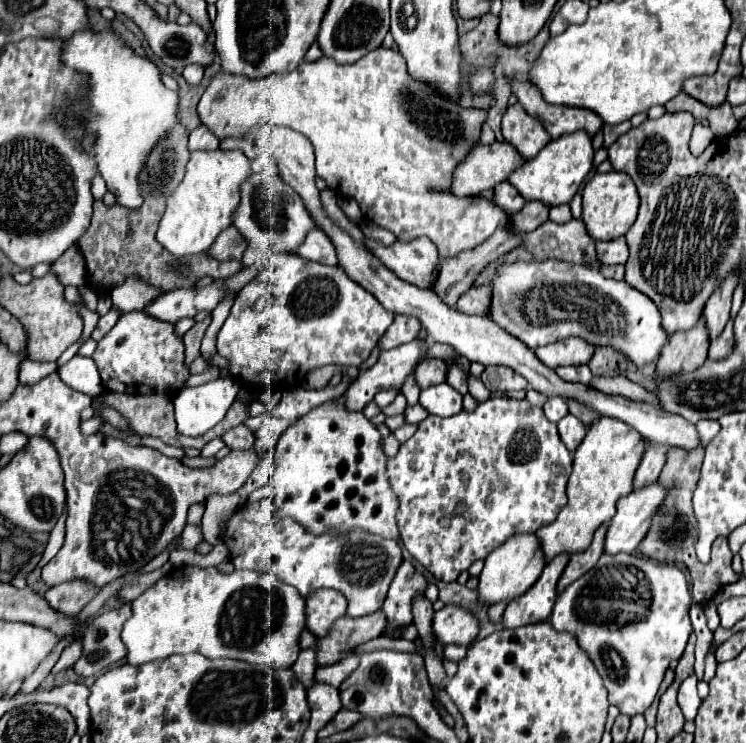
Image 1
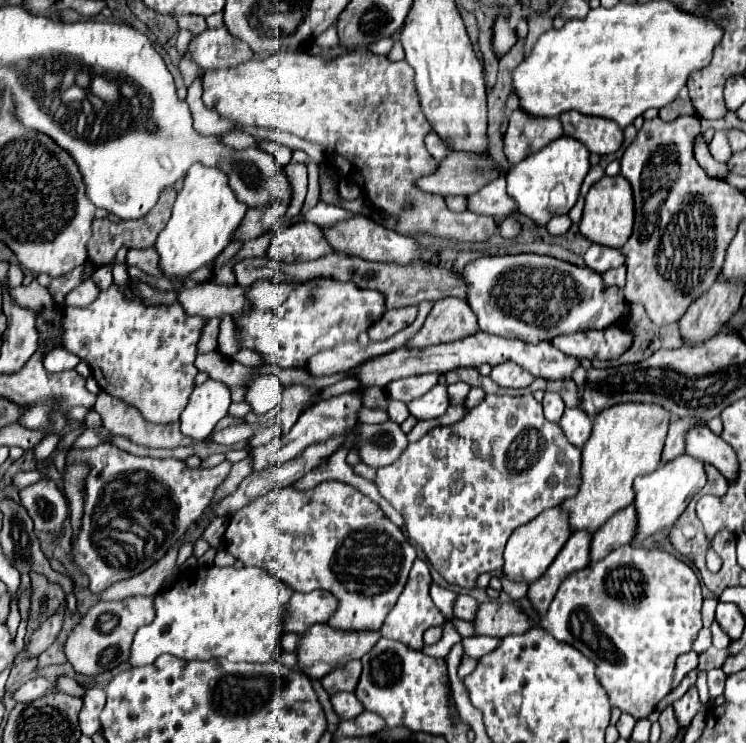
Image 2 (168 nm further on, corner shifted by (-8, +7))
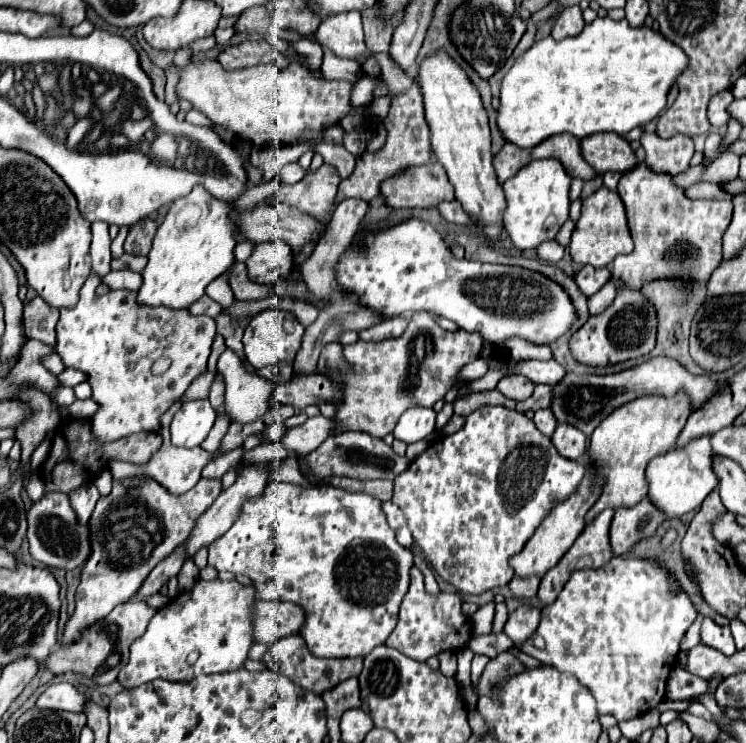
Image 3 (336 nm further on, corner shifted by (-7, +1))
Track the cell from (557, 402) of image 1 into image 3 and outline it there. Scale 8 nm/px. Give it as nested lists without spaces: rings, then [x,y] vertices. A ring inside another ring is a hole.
[[[539,409],[539,411],[535,413],[535,417],[533,417],[533,423],[535,423],[535,427],[539,427],[539,431],[541,431],[543,435],[547,435],[547,437],[551,437],[553,431],[555,431],[555,427],[557,427],[557,421],[555,421],[555,417],[551,415],[551,409]]]

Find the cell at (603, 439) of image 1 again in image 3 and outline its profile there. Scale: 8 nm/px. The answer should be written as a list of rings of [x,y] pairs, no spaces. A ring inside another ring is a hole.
[[[633,399],[627,407],[613,411],[593,431],[587,455],[597,471],[605,475],[607,485],[597,503],[585,515],[585,523],[591,523],[605,507],[633,507],[647,495],[647,479],[643,475],[647,463],[675,445],[689,415],[691,407],[687,407],[687,399]]]

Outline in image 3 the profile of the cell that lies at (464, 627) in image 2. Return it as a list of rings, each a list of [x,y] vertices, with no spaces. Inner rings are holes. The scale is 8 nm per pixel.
[[[613,557],[599,569],[581,569],[571,575],[565,583],[563,591],[559,593],[557,601],[543,609],[543,619],[537,629],[537,637],[545,641],[543,649],[533,645],[533,637],[525,643],[511,643],[503,633],[489,633],[489,635],[473,635],[469,641],[469,649],[477,655],[487,655],[495,659],[495,655],[515,647],[545,665],[551,665],[559,671],[573,673],[583,687],[591,691],[597,701],[599,713],[611,713],[617,721],[639,717],[651,709],[655,709],[665,697],[665,681],[673,665],[677,663],[679,643],[695,621],[697,611],[689,601],[685,591],[671,593],[669,589],[669,575],[665,569],[659,567],[657,561],[651,559],[637,559],[637,557]]]

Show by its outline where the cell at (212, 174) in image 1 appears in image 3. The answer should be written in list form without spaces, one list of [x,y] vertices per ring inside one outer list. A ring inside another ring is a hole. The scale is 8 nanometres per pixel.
[[[195,187],[189,195],[173,201],[169,213],[165,215],[165,221],[159,225],[159,229],[155,233],[153,249],[147,255],[149,263],[141,271],[143,285],[137,291],[139,305],[147,305],[147,307],[163,305],[169,309],[189,309],[197,299],[201,299],[205,295],[207,285],[213,279],[217,279],[219,275],[223,275],[233,265],[235,231],[233,231],[233,225],[227,217],[229,211],[231,211],[229,203],[211,197],[203,187]]]

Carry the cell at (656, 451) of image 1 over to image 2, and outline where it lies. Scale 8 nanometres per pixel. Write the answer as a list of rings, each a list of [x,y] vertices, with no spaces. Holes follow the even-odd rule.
[[[684,417],[684,419],[676,419],[670,423],[668,429],[668,437],[662,449],[662,457],[660,463],[664,465],[664,461],[672,461],[674,457],[680,457],[680,453],[684,453],[684,433],[694,425],[696,421],[692,417]]]

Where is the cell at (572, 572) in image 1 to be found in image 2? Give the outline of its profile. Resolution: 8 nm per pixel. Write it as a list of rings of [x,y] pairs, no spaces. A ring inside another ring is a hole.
[[[628,505],[612,519],[608,519],[594,535],[590,543],[590,565],[604,559],[610,551],[632,541],[636,529],[636,509]]]

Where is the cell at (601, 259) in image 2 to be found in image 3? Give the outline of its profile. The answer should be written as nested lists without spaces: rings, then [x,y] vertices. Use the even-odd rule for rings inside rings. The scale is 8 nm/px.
[[[583,267],[577,275],[575,275],[575,283],[579,287],[579,291],[585,297],[591,297],[593,293],[597,293],[607,281],[611,279],[611,271],[607,267],[603,269],[595,269],[595,267]]]

